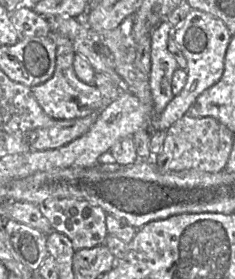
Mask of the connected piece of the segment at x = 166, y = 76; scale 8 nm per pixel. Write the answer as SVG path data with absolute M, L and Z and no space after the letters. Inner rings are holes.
M162 21L151 33L148 78L153 99L153 118L160 115L174 97L171 82L178 65L168 50L168 39L173 29L168 21Z

